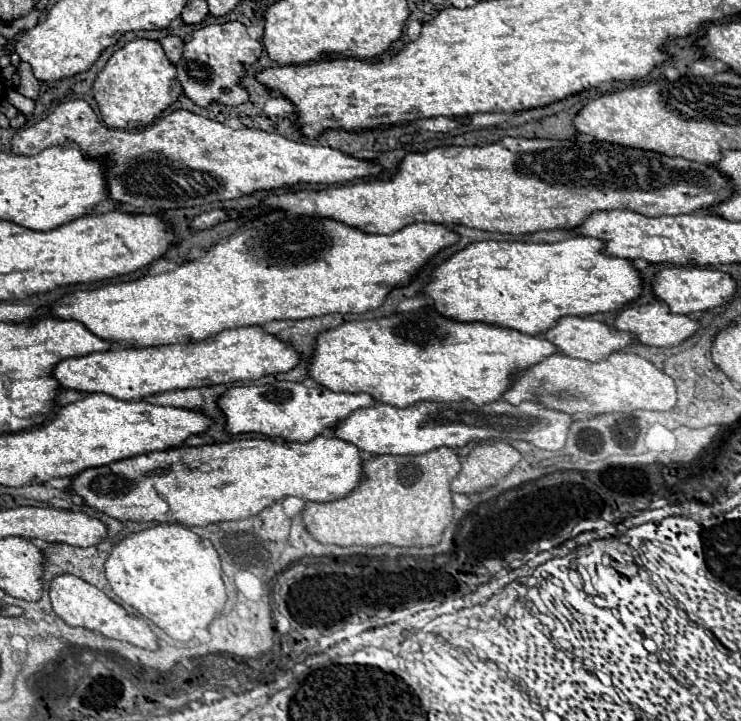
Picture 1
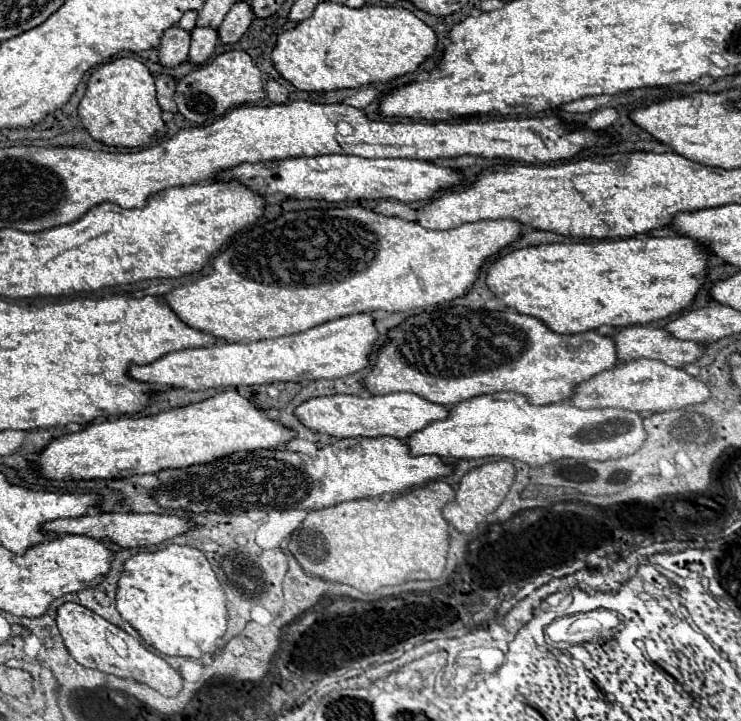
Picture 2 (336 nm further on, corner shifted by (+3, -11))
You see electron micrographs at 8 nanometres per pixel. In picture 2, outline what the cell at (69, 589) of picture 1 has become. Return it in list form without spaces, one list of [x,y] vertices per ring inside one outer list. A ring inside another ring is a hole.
[[[64,603],[56,611],[56,623],[60,629],[60,635],[66,643],[66,649],[70,655],[84,667],[100,669],[104,673],[112,673],[124,679],[134,679],[140,683],[150,685],[152,689],[160,691],[162,695],[178,695],[182,689],[182,677],[176,669],[172,669],[158,653],[146,649],[138,639],[128,635],[124,629],[108,623],[94,611],[88,611],[86,607],[78,603]]]

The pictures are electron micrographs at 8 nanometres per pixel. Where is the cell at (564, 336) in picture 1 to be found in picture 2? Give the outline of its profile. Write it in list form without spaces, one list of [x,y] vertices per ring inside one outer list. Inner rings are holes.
[[[648,325],[624,327],[612,335],[612,341],[616,345],[616,357],[622,363],[644,357],[672,367],[684,367],[702,355],[700,343],[672,339],[664,329]]]

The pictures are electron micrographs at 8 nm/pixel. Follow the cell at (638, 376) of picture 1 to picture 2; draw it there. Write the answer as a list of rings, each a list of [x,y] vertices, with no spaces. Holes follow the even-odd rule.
[[[636,359],[630,363],[620,363],[614,369],[602,371],[584,383],[578,383],[574,387],[574,395],[570,397],[570,403],[580,409],[604,409],[604,407],[628,409],[646,417],[652,413],[664,413],[664,411],[674,411],[688,405],[704,403],[708,399],[710,399],[708,387],[702,381],[694,379],[692,375],[684,373],[682,369],[652,359]]]

